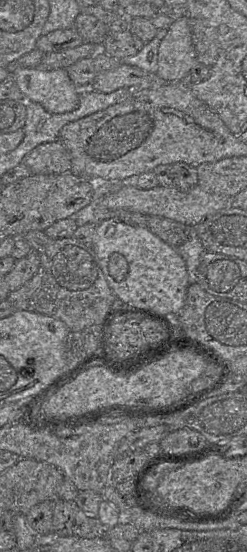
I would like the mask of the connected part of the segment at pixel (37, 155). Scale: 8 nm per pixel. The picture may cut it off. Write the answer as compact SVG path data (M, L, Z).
M60 140L42 143L22 159L32 174L64 174L71 172L70 154Z

